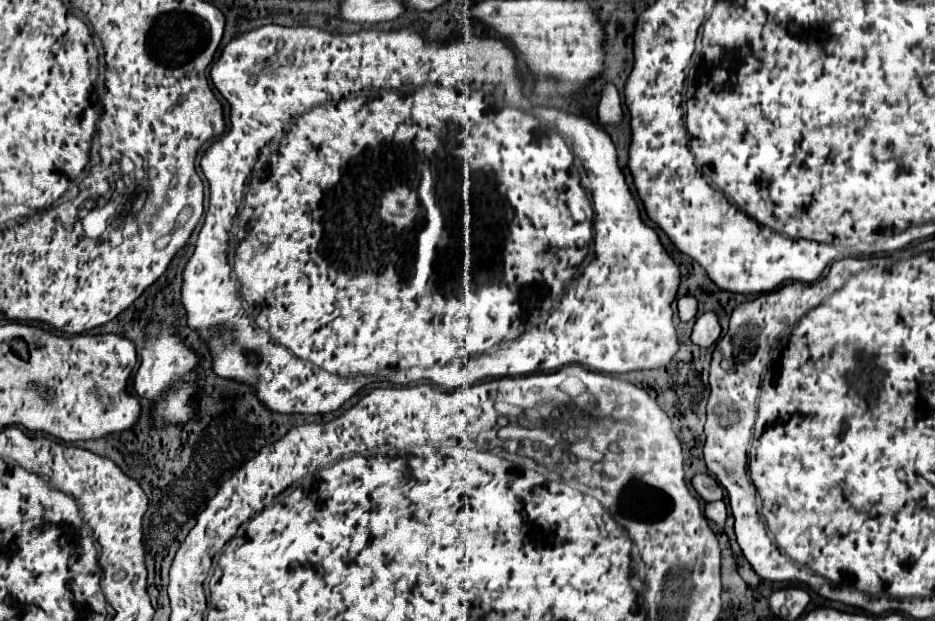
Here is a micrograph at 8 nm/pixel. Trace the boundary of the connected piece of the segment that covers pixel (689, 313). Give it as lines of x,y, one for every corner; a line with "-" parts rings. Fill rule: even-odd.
683,296
677,302
677,310
681,322
691,322
697,316
697,300
693,296

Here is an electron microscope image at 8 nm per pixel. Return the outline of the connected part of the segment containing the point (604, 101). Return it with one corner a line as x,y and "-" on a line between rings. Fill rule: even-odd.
605,82
601,88
599,122
601,124
619,124
621,122
621,98
619,98
617,88
609,82

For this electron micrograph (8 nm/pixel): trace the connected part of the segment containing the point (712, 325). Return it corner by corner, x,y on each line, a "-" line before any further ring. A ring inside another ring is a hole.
705,312
703,316
699,316
695,320
691,340
693,340
693,344
697,344
701,348
709,348
717,342
719,334
721,334
721,326
719,326
715,312

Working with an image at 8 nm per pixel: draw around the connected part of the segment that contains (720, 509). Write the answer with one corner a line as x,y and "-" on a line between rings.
723,500
709,502
709,504
705,506
705,516
707,516
711,522
715,522
717,526
723,528
725,518
727,518
727,506
725,506
725,502
723,502

